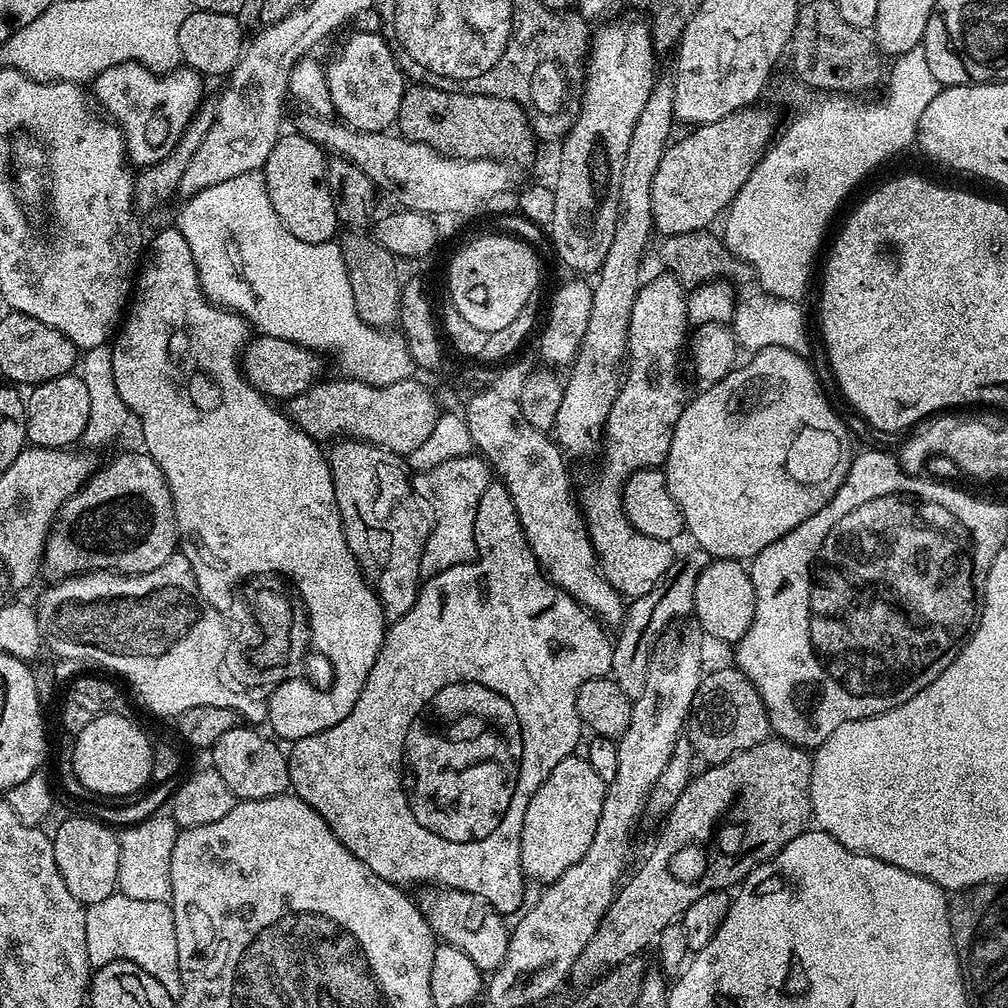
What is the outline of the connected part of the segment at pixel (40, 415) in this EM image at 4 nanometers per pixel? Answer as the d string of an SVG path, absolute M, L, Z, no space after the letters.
M69 374L50 378L46 382L35 385L27 393L28 405L28 444L37 448L71 449L79 445L86 430L90 415L89 391L80 374Z

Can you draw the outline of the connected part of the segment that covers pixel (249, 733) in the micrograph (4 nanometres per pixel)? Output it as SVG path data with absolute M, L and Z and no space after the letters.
M238 724L234 730L222 734L210 750L212 767L239 801L285 795L291 787L287 753L275 739L258 732L253 727Z

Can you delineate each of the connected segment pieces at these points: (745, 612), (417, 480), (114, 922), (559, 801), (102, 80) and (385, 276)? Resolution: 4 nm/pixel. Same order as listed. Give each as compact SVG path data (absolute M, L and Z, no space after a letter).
M709 559L708 565L698 576L694 586L694 620L701 624L705 637L713 636L728 646L735 645L750 630L754 618L756 595L752 585L751 571L739 560Z
M476 454L459 456L433 468L417 471L411 477L411 482L413 493L432 507L433 516L428 539L422 550L421 577L437 576L459 564L473 563L477 557L474 518L478 502L490 483L489 465Z
M115 892L102 902L89 905L85 912L87 960L91 967L97 968L116 960L134 962L161 982L172 997L179 997L178 940L173 910L167 901L143 901Z
M583 755L562 758L562 762L550 770L550 778L538 786L534 798L530 798L530 806L526 806L520 835L520 865L529 881L544 886L554 883L590 850L594 830L598 830L598 814L602 814L605 791L606 781L594 774L594 766L590 766Z
M127 60L118 66L110 66L110 70L102 70L102 74L91 81L90 92L95 103L122 130L129 161L138 164L136 166L147 166L161 162L174 150L205 99L203 83L200 73L187 66L161 74Z
M356 230L349 231L347 235L348 237L342 240L342 247L350 278L350 290L354 290L354 306L371 328L391 329L399 321L402 299L400 272L396 269L397 257L376 243L371 235L361 234Z

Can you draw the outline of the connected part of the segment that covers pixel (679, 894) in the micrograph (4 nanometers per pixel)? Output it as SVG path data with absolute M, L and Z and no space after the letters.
M779 738L763 740L758 746L750 746L750 750L742 750L726 762L710 766L702 775L693 776L682 790L678 802L674 802L668 815L663 817L664 829L652 853L632 877L629 875L623 881L602 922L598 922L594 938L590 938L586 950L574 958L570 984L576 990L586 989L595 984L610 966L639 957L640 951L647 944L649 947L663 928L677 923L684 911L702 898L702 894L739 885L759 864L778 854L786 842L809 831L812 820L811 777L812 756L798 745L787 744Z

